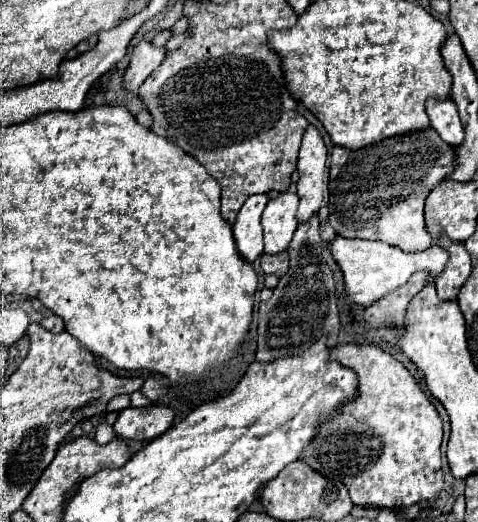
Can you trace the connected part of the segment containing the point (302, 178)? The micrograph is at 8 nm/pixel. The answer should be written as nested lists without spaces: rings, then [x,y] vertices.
[[[309,126],[303,136],[299,162],[297,162],[297,170],[299,170],[297,194],[301,200],[297,212],[299,222],[307,222],[321,208],[325,162],[327,162],[327,150],[323,138],[313,126]]]

